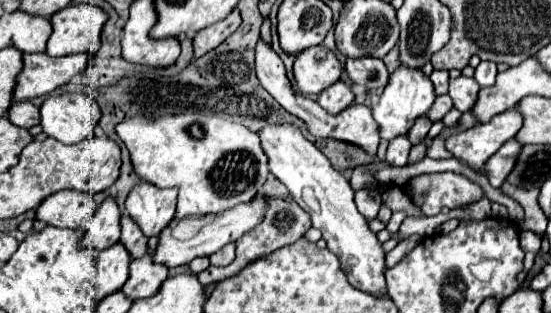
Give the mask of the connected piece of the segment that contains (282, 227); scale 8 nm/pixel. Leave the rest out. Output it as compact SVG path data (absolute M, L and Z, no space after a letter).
M270 199L264 221L236 241L236 259L234 259L228 267L208 267L206 271L198 273L198 281L200 281L204 287L206 287L208 283L212 283L212 281L224 281L224 279L236 275L242 267L246 267L246 263L258 259L258 257L262 257L262 255L268 255L268 253L272 253L272 251L276 251L276 249L280 249L280 247L284 247L284 245L296 243L308 229L310 229L310 217L308 217L308 213L306 213L298 203L294 203L294 201Z

